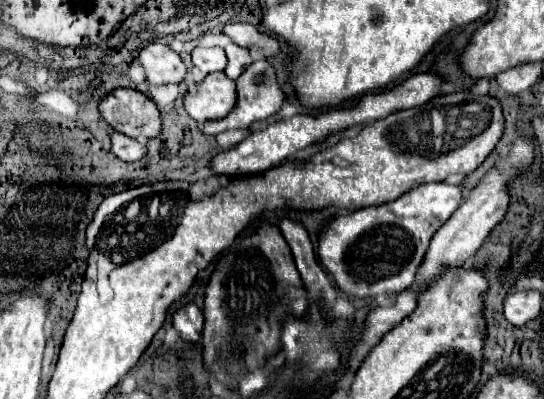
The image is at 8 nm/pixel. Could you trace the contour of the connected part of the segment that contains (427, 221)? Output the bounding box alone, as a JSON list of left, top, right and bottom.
[320,182,462,296]

